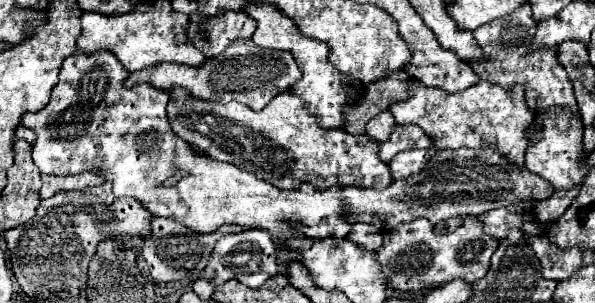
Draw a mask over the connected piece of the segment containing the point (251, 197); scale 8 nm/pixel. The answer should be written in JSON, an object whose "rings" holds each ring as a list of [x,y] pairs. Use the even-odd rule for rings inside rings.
{"rings":[[[76,50],[72,56],[68,56],[60,68],[60,80],[56,84],[56,88],[52,90],[52,98],[48,102],[46,108],[42,108],[40,112],[34,112],[34,114],[26,114],[22,118],[22,124],[30,130],[34,130],[36,134],[36,146],[34,146],[34,164],[40,168],[40,172],[44,174],[60,174],[60,176],[66,176],[66,174],[80,174],[80,172],[96,172],[98,176],[104,176],[104,180],[110,180],[112,186],[114,186],[114,196],[132,196],[136,200],[140,200],[154,216],[166,216],[166,218],[174,218],[182,224],[186,224],[188,228],[192,228],[194,232],[202,232],[202,234],[210,234],[214,232],[218,226],[222,224],[238,224],[242,228],[262,228],[262,230],[268,230],[272,234],[278,234],[282,230],[288,230],[290,228],[290,222],[298,222],[302,224],[302,234],[308,236],[308,238],[346,238],[350,228],[356,224],[356,222],[366,222],[366,224],[374,224],[378,226],[380,230],[386,230],[386,228],[394,228],[396,224],[402,224],[402,222],[412,222],[416,218],[426,218],[430,220],[432,224],[436,222],[442,222],[442,220],[448,220],[448,218],[454,218],[454,216],[480,216],[488,210],[494,210],[494,208],[506,208],[506,206],[514,206],[518,202],[532,202],[532,200],[544,200],[544,198],[550,198],[554,194],[554,188],[540,176],[528,172],[528,170],[520,170],[520,168],[514,168],[512,162],[504,160],[504,154],[496,152],[496,148],[460,148],[456,152],[436,152],[430,160],[428,160],[428,168],[424,168],[424,172],[416,174],[416,176],[408,176],[404,180],[392,180],[392,184],[386,188],[386,190],[372,190],[372,188],[358,188],[358,186],[332,186],[332,188],[326,188],[326,190],[320,190],[312,184],[302,184],[300,188],[296,190],[282,190],[282,188],[276,188],[256,176],[252,176],[250,172],[244,172],[232,164],[226,164],[226,162],[218,162],[218,160],[212,160],[210,156],[198,156],[196,152],[192,152],[192,148],[180,140],[172,130],[170,130],[170,124],[168,124],[168,116],[166,116],[166,104],[170,100],[170,94],[164,92],[164,90],[158,90],[158,88],[152,88],[150,84],[136,84],[136,88],[124,88],[124,80],[128,80],[128,72],[124,72],[124,68],[120,68],[120,62],[116,60],[116,56],[112,56],[112,52],[92,52],[92,56],[88,56],[86,52],[80,52]],[[176,170],[184,170],[188,176],[184,176],[176,186],[172,188],[166,188],[164,182],[176,172]]]}

